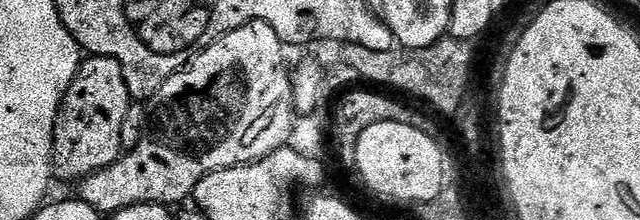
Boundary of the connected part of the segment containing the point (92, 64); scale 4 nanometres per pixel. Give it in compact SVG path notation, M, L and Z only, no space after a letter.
M101 55L88 57L70 85L56 116L52 142L52 174L57 180L79 181L106 169L120 158L124 147L124 122L128 119L130 96L124 70L118 61Z

